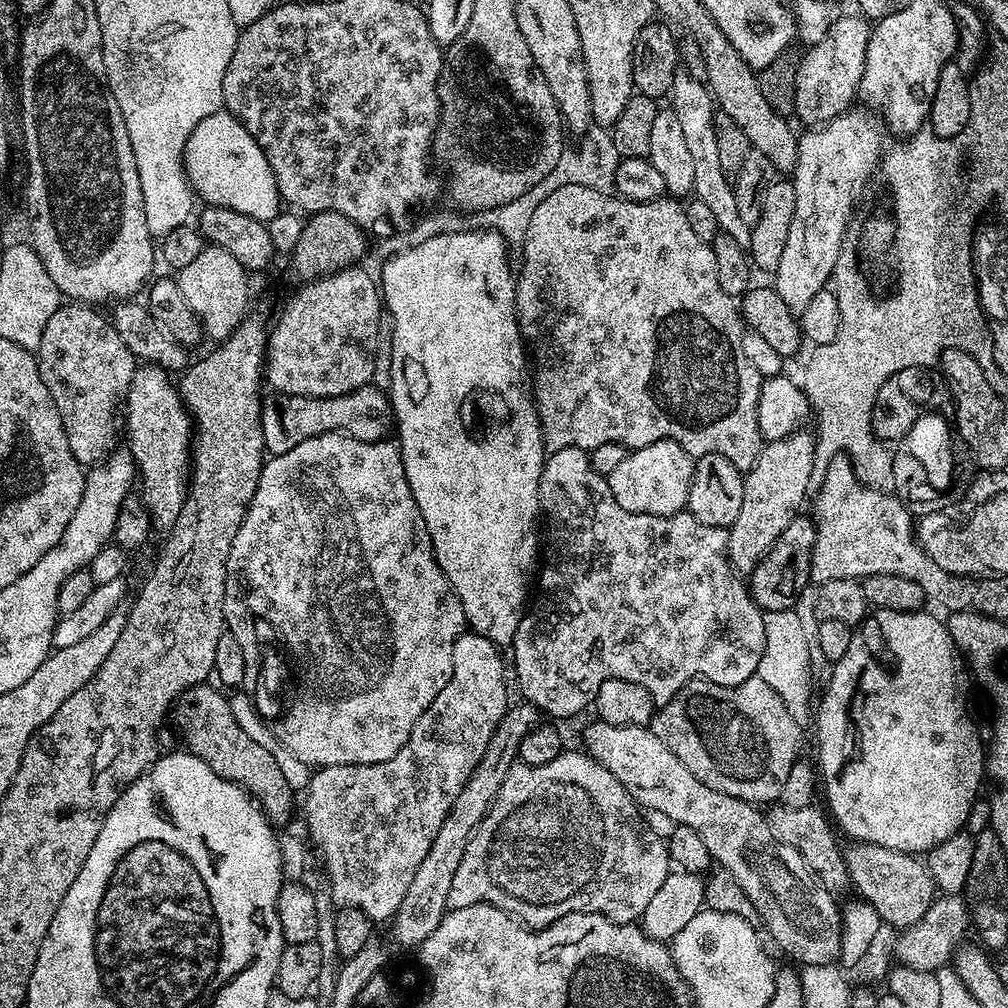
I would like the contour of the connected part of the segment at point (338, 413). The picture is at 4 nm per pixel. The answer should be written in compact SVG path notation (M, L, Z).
M371 382L362 385L358 390L350 390L350 394L330 398L291 396L285 392L268 395L260 402L260 421L264 451L272 456L286 454L286 450L294 450L298 442L327 432L344 432L359 440L374 441L387 437L388 431L391 433L394 428L389 393L376 388Z

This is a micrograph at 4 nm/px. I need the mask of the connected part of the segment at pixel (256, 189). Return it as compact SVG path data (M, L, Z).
M228 111L210 114L210 118L202 118L202 122L194 126L184 147L183 162L193 193L199 199L201 196L205 205L226 206L238 210L238 214L250 214L250 218L265 222L281 213L280 191L262 146L254 142L246 126Z

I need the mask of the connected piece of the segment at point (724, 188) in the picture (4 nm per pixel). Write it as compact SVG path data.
M680 70L676 73L670 93L670 109L678 116L683 136L687 141L688 152L694 165L692 192L695 199L706 202L707 208L714 214L723 235L734 238L734 242L748 246L752 241L752 229L738 214L738 202L734 202L733 181L729 173L722 170L722 161L718 155L716 137L716 114L712 93L703 79L696 79Z

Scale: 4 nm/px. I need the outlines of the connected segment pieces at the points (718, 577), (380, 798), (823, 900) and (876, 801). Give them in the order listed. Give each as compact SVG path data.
M567 448L547 453L542 478L538 482L538 494L543 523L544 520L548 523L548 545L545 548L543 545L542 567L538 572L540 589L537 592L535 589L534 599L518 622L518 630L510 645L510 668L511 671L512 668L516 671L516 684L527 703L540 709L545 717L560 721L567 716L578 715L587 704L589 707L595 701L598 686L602 686L602 682L607 680L638 682L638 686L642 686L650 694L653 705L659 706L670 703L678 690L697 678L709 680L718 686L738 686L756 675L758 662L762 662L762 650L766 646L764 612L752 600L749 585L740 581L743 579L732 567L728 557L728 529L706 526L706 522L698 522L698 518L694 518L687 510L676 512L672 516L634 514L630 510L622 510L622 506L618 506L618 498L614 498L610 490L608 478L594 470L591 455L583 448Z
M465 630L458 638L458 642L454 642L454 670L450 682L446 682L442 694L438 694L438 698L434 698L434 702L430 702L430 706L424 711L422 718L418 718L418 722L412 727L410 738L404 743L402 750L398 750L398 754L394 754L394 758L377 764L326 766L325 768L317 768L311 773L306 785L308 797L304 800L304 820L308 823L308 832L312 835L312 840L316 843L321 858L324 859L324 872L328 875L326 887L332 893L333 905L341 908L354 906L358 910L362 910L362 914L366 914L373 922L391 921L398 910L398 906L402 906L402 898L406 895L410 881L414 879L418 866L422 866L422 858L426 858L426 854L430 854L430 846L433 845L438 830L442 830L442 822L446 822L446 814L450 814L450 806L454 806L454 800L458 798L458 794L462 794L462 786L466 786L466 782L470 778L474 766L478 766L482 754L486 754L486 742L490 742L498 722L510 707L508 684L504 681L506 656L505 653L503 656L500 652L503 652L501 645L490 642L490 638L471 630Z
M597 719L595 723L584 732L583 751L606 766L606 770L610 770L610 774L622 782L624 789L641 809L653 808L658 815L672 820L673 825L681 824L690 826L690 830L698 830L713 861L719 867L730 870L730 874L734 874L734 879L742 885L742 890L746 890L746 898L754 902L754 910L758 910L761 925L770 930L775 947L793 956L797 960L795 963L800 966L830 964L837 959L836 955L841 955L842 908L839 903L836 905L837 897L826 886L822 886L820 879L808 869L802 854L798 854L794 846L786 846L786 842L778 839L768 824L767 815L757 805L748 804L725 792L710 790L706 782L698 782L698 778L694 778L691 770L680 761L678 754L674 754L674 750L670 750L662 738L652 733L651 727L638 724L616 726L602 719Z
M877 608L869 611L852 633L850 650L846 650L844 657L835 661L831 668L832 677L828 680L828 689L825 690L824 697L821 700L819 697L818 707L814 712L814 724L816 720L816 744L820 747L818 772L822 777L822 796L828 799L826 808L835 827L841 833L844 831L846 835L852 836L848 838L853 841L874 842L878 846L913 854L928 853L931 848L938 846L938 842L946 842L950 834L961 831L967 825L972 807L981 795L980 783L986 780L986 748L985 745L984 748L980 745L980 736L976 733L979 732L977 725L972 723L968 714L970 672L954 638L950 638L947 623L943 619L931 616L928 610L903 612Z

